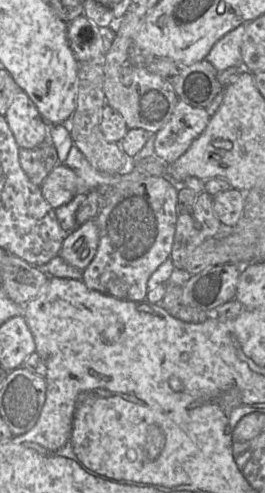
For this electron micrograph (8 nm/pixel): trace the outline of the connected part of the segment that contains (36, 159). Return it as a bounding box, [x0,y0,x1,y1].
[19,133,61,186]

